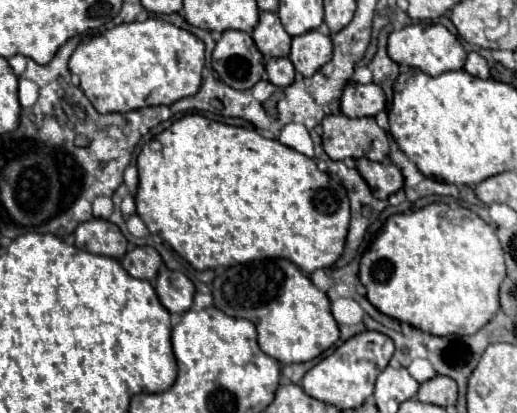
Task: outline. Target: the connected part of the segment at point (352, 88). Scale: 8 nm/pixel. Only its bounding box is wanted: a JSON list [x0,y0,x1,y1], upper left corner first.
[340,83,386,117]

